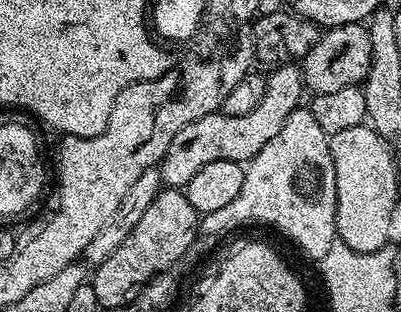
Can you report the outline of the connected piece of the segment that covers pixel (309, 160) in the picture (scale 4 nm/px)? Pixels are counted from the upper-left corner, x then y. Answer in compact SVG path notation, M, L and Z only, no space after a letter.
M308 108L293 110L284 120L284 128L256 152L256 156L245 163L246 179L240 187L236 200L231 200L224 208L216 212L201 215L200 230L203 235L211 234L218 238L221 234L230 234L237 226L246 226L249 222L259 222L262 226L271 226L279 230L286 238L291 238L308 257L320 260L328 256L330 249L336 244L337 230L337 182L336 165L333 163L332 148L330 147L331 135L320 128L316 116Z

